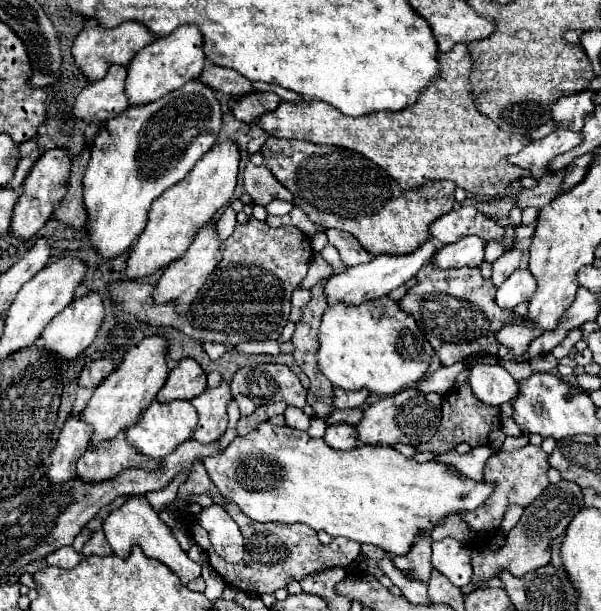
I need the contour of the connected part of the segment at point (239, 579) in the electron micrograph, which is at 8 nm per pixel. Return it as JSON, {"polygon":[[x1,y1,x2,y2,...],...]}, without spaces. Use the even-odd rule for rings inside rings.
{"polygon":[[225,498,224,509,232,519,238,524,242,536,244,536,244,558,238,564,228,564,222,558,218,558,212,550,212,544,208,540,208,534,202,530,202,526,190,526,190,536,194,538,194,542,206,550,210,566,222,576,222,580,242,592,248,594,272,594,278,588,288,586,288,582,300,580,306,574,324,570,324,568,334,568,334,566,350,566,352,560,356,560,360,556,360,542,352,542,348,538,332,538,330,544,320,544,316,532,310,526,304,524,280,524,280,522,256,522,250,520,240,508,233,502]]}

